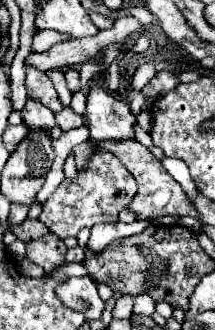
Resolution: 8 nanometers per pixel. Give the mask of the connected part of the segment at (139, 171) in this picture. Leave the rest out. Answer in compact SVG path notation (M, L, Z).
M121 139L121 141L85 141L81 145L77 145L73 149L75 153L75 163L77 163L77 169L83 171L89 163L89 155L93 153L93 147L99 147L99 149L105 149L117 157L121 157L121 161L125 163L125 167L135 175L137 179L137 193L135 197L131 199L131 203L127 205L129 211L135 213L137 219L145 219L145 217L159 217L159 215L191 215L191 217L197 217L193 211L191 211L191 203L187 203L187 195L185 191L177 185L177 181L161 167L161 163L151 155L151 151L147 147L143 147L139 141L135 139Z

